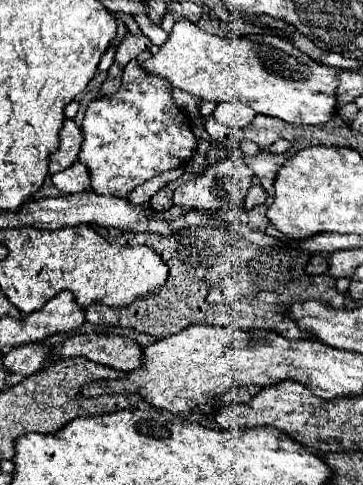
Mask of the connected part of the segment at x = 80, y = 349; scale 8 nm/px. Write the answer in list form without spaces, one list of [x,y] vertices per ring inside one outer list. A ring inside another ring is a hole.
[[[114,333],[74,335],[66,343],[56,345],[52,353],[64,357],[86,355],[94,363],[102,363],[120,371],[132,371],[142,367],[142,345],[134,339]]]

